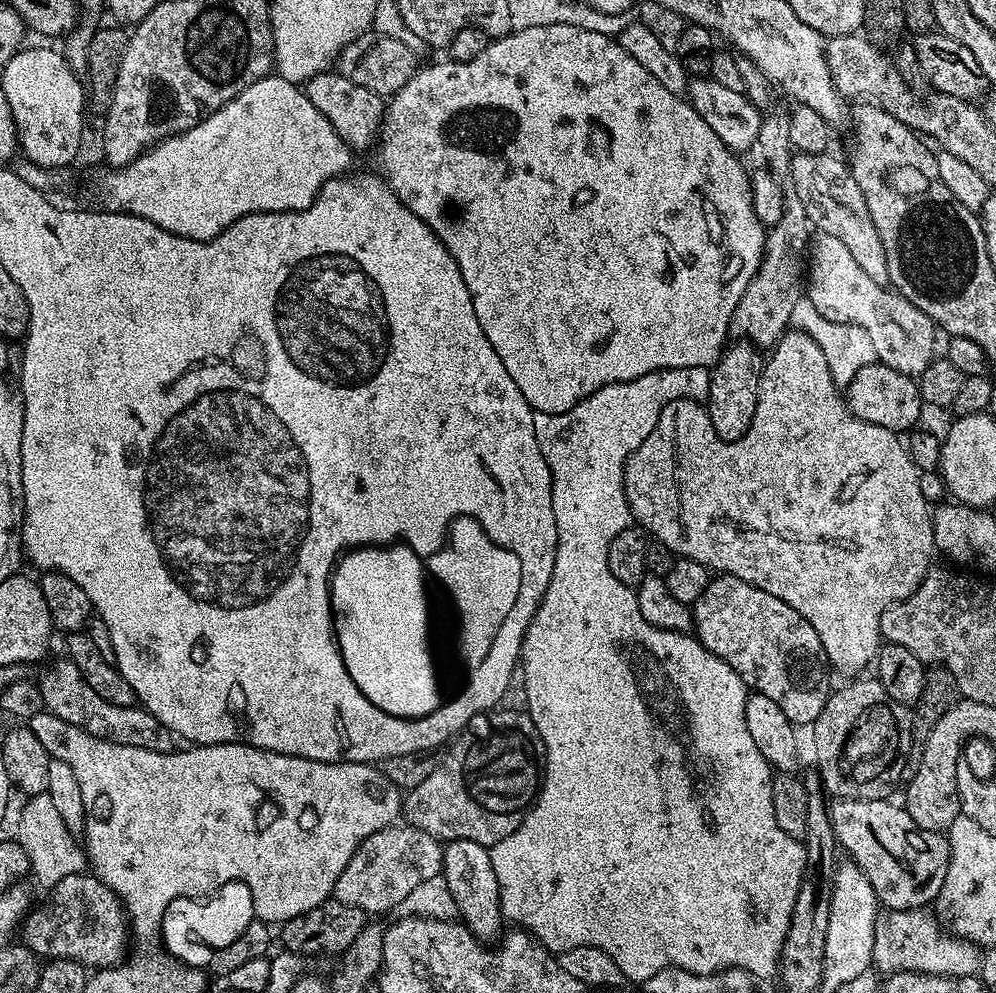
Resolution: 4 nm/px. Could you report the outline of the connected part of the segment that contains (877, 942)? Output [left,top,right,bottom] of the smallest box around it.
[873,909,980,976]

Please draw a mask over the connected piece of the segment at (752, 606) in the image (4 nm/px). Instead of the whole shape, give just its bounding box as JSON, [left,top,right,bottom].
[690,574,830,725]

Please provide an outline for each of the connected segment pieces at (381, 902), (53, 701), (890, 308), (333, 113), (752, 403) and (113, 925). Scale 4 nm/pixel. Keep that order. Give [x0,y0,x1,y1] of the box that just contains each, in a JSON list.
[[334,826,444,914],[39,658,174,752],[804,233,936,378],[303,70,385,150],[706,342,765,440],[22,874,130,970]]

